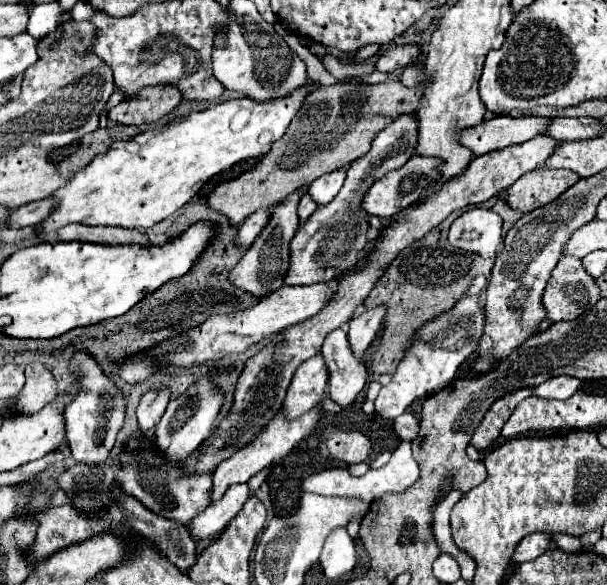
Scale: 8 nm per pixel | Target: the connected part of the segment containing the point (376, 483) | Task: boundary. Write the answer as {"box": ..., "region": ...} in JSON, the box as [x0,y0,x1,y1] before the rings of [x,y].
{"box":[303,441,419,505],"region":[[[403,441],[397,451],[393,453],[391,461],[381,467],[381,469],[369,469],[365,475],[361,477],[353,477],[347,469],[339,469],[339,467],[331,467],[331,469],[323,469],[319,473],[309,475],[303,481],[303,491],[313,491],[319,495],[343,495],[343,497],[359,497],[363,499],[367,505],[375,499],[379,499],[379,495],[383,493],[395,493],[395,491],[403,491],[407,487],[411,487],[411,483],[415,483],[415,479],[419,479],[419,467],[411,457],[411,445],[407,441]]]}

